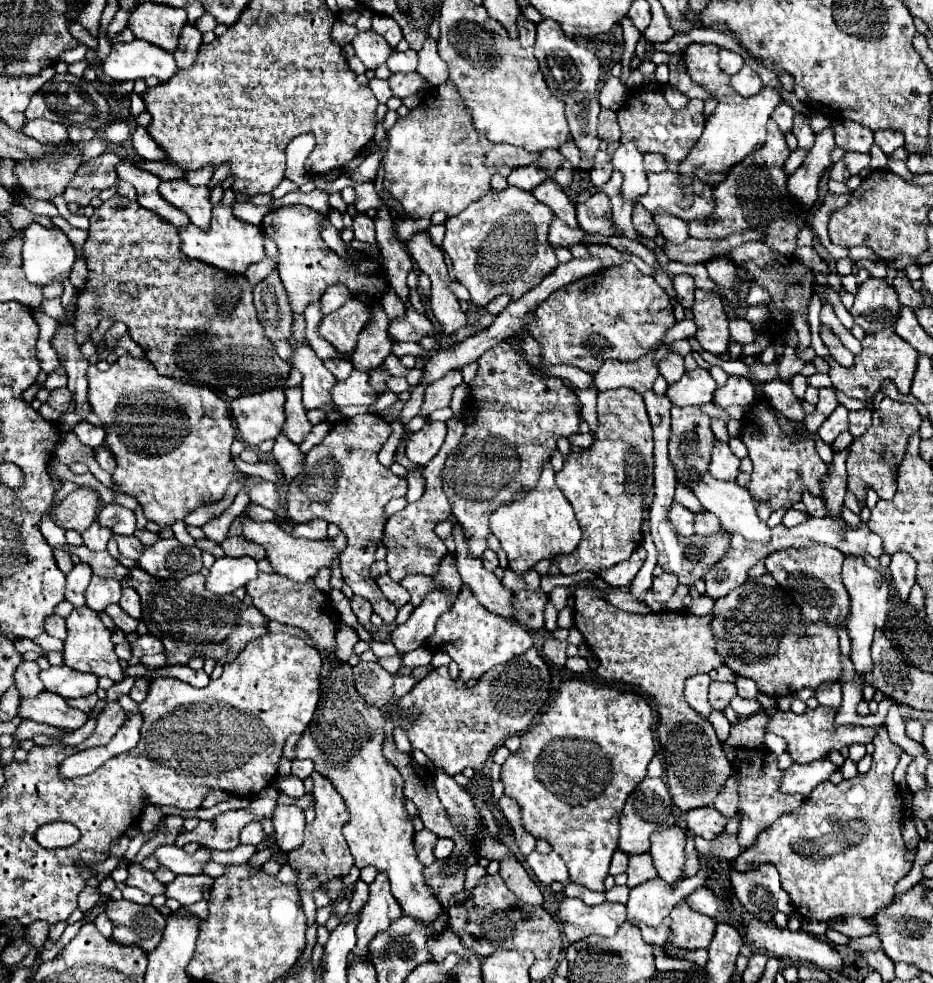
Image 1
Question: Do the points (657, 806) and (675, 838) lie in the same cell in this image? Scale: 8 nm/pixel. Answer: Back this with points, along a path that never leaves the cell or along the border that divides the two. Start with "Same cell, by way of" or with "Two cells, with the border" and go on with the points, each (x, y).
Two cells, with the border (649, 852), (649, 848), (651, 848), (651, 834), (654, 831), (659, 831), (678, 823)

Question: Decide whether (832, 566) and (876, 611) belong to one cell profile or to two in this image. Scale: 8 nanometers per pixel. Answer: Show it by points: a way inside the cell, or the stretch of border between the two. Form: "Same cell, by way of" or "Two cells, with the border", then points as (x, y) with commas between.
Two cells, with the border (845, 556), (845, 561), (842, 567), (841, 574), (845, 590), (848, 592), (849, 595), (849, 613), (845, 620), (845, 626)

